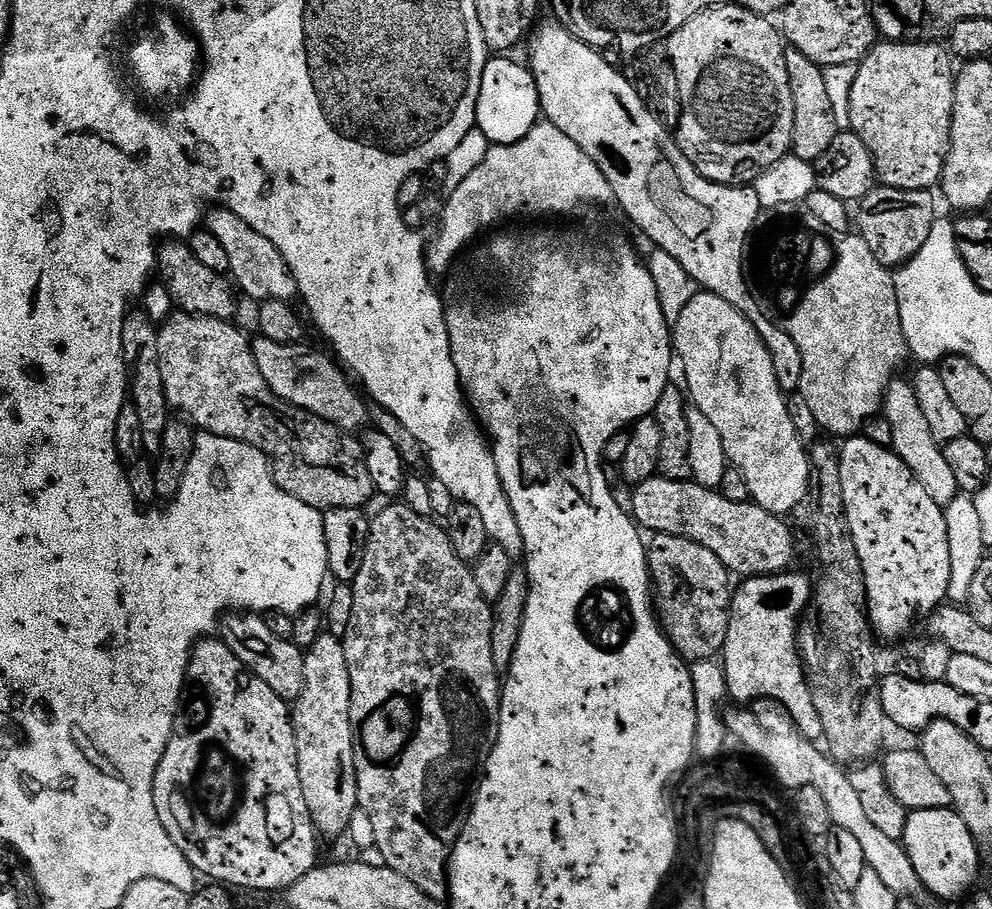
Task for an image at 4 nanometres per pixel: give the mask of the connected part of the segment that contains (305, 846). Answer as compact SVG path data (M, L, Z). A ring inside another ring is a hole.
M201 639L193 648L186 677L189 685L208 684L208 704L200 708L204 720L196 720L195 714L187 711L177 719L152 783L154 806L166 834L170 834L201 877L209 876L209 881L233 889L287 890L318 864L318 833L298 778L290 708L238 659L223 639L212 639Z

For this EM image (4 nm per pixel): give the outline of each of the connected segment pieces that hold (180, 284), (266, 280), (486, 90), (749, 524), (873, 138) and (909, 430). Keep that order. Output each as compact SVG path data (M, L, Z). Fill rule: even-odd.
M168 238L159 245L156 253L156 266L159 279L172 295L173 305L181 312L190 315L210 316L214 319L231 321L236 312L236 295L231 281L219 272L202 266L198 258L189 250L187 243L180 238Z
M216 206L207 213L206 231L214 234L222 247L226 249L226 255L230 257L230 276L235 287L244 291L255 302L266 300L288 300L288 284L290 288L290 273L288 263L282 258L282 254L274 246L272 240L267 240L262 234L258 234L256 228L251 228L238 214L223 206Z
M508 56L491 57L483 68L482 86L476 103L477 128L491 145L513 145L521 141L539 121L540 95L531 69Z
M657 474L650 480L643 480L631 489L631 515L641 529L649 528L652 534L665 536L684 536L688 540L706 546L714 554L718 554L721 562L727 566L729 573L740 575L740 578L753 576L771 576L773 572L785 572L793 567L796 560L796 536L787 523L787 519L770 514L757 504L740 500L727 500L719 496L719 491L703 488L700 484L687 480L665 480Z
M878 42L868 52L867 56L860 61L855 69L856 77L852 80L852 89L848 92L848 120L851 131L862 138L862 142L872 152L872 161L876 163L876 175L879 183L885 188L901 188L907 192L922 192L932 190L939 185L940 175L944 169L944 159L948 157L948 151L952 145L952 111L954 110L954 90L956 81L954 79L953 57L947 47L936 42Z
M901 378L893 379L887 390L884 392L884 403L882 405L882 416L888 419L888 432L892 435L890 447L896 455L902 458L902 462L916 476L916 481L934 498L934 502L941 506L947 506L954 503L961 495L958 486L958 478L954 478L954 470L950 470L950 462L946 462L943 447L936 441L934 434L930 430L930 422L926 422L926 414L922 414L922 406L918 406L918 398L914 386L907 380Z

